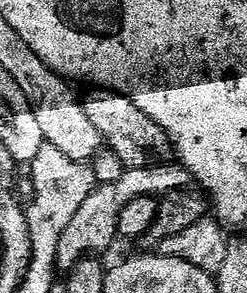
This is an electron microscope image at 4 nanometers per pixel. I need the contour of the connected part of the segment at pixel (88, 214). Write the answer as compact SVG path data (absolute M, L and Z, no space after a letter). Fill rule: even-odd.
M174 162L133 167L110 181L100 182L95 191L85 199L85 205L81 205L81 209L77 209L76 216L73 217L68 228L62 233L61 239L58 241L56 268L62 272L65 270L65 273L72 272L84 259L102 256L102 251L109 250L114 245L115 239L120 238L121 211L129 205L129 201L146 195L166 197L172 191L190 188L192 183L191 172L186 167L176 165Z

